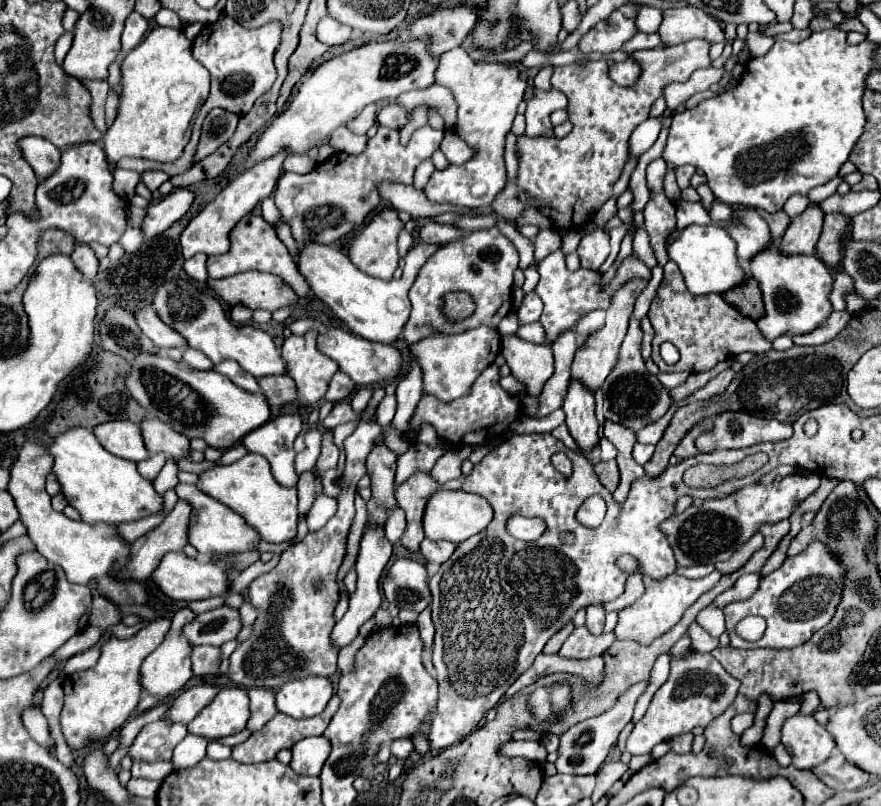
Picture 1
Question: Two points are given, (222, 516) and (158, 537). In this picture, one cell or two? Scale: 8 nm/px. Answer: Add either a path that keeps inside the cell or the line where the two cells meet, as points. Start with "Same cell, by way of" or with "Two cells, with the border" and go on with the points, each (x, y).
Two cells, with the border (180, 499), (183, 499), (184, 501), (190, 502), (192, 504), (190, 523), (188, 523), (188, 541), (190, 543)

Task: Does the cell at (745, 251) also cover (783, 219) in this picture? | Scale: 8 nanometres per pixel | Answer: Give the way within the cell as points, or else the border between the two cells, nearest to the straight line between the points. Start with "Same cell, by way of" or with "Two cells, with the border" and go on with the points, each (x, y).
Two cells, with the border (756, 209), (761, 218), (769, 225), (773, 240)

